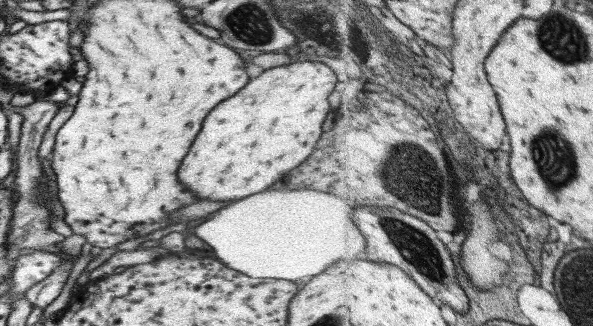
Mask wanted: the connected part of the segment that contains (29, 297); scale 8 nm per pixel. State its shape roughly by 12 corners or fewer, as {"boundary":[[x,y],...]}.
{"boundary":[[61,258],[49,276],[24,292],[41,310],[59,296],[73,262]]}

